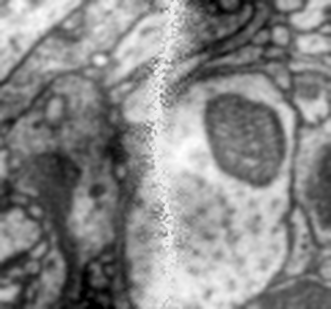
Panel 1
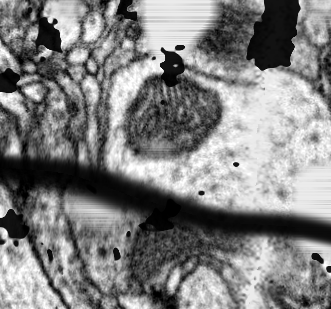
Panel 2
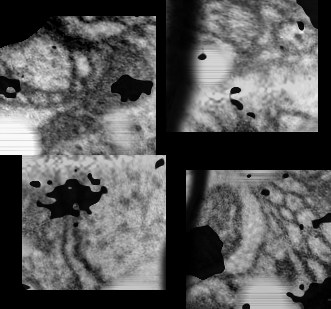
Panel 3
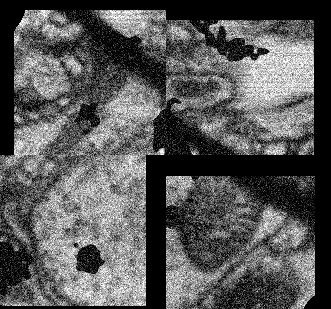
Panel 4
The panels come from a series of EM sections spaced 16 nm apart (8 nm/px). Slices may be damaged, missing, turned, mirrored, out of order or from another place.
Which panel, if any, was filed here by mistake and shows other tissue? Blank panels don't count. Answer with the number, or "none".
none

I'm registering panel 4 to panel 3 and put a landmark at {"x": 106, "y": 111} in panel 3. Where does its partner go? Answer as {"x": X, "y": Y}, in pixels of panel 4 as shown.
{"x": 108, "y": 97}

